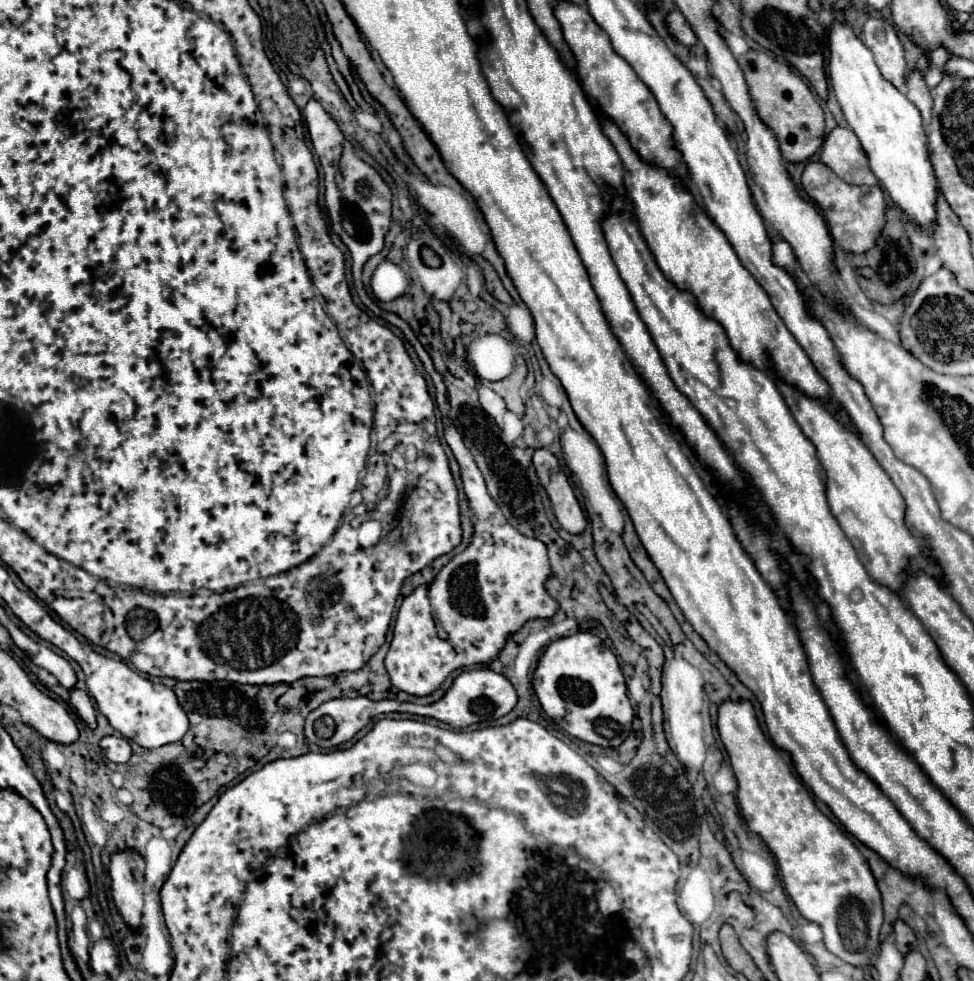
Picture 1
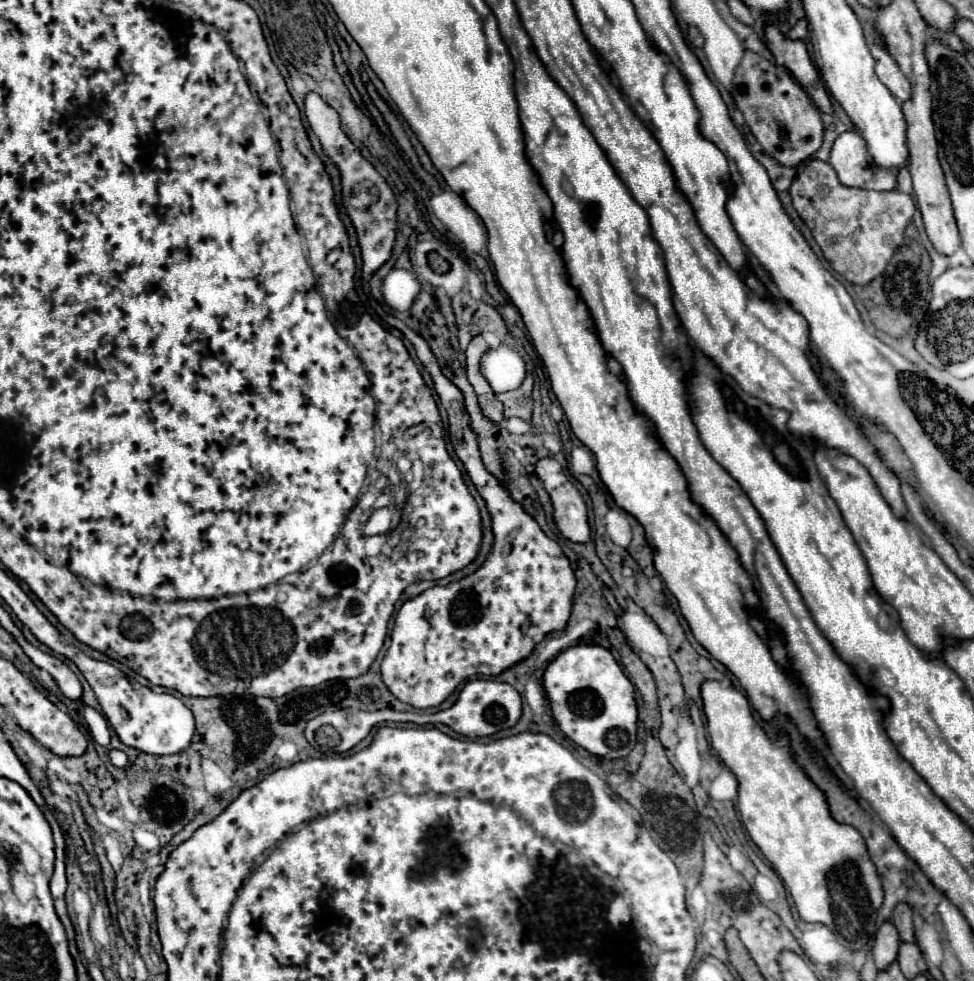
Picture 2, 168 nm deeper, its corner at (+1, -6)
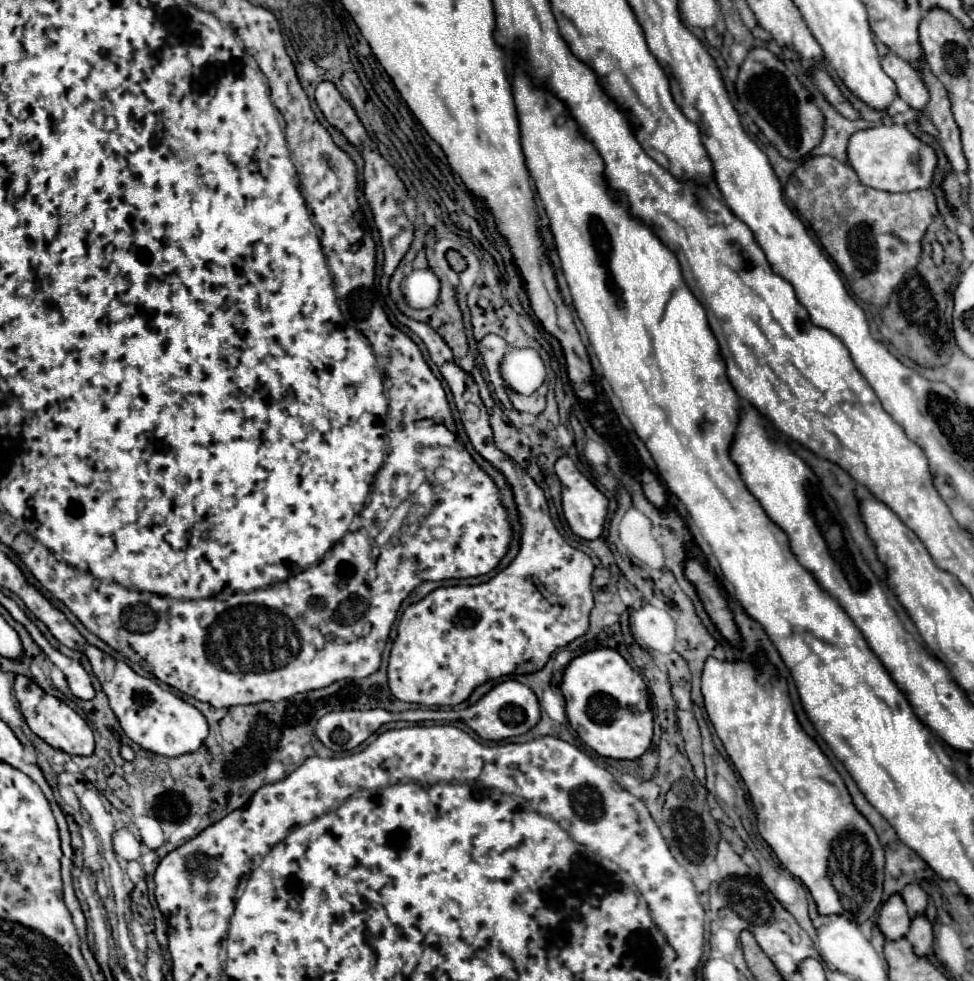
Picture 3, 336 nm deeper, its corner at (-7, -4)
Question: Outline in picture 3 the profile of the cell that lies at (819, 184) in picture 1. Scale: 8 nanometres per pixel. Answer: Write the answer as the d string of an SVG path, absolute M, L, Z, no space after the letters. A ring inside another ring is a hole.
M810 157L808 161L804 161L786 183L786 197L796 207L796 211L810 223L828 255L844 273L854 295L876 305L886 305L890 293L906 275L906 269L912 269L918 263L920 241L936 215L936 199L930 189L888 193L864 187L858 181L854 169L834 157Z

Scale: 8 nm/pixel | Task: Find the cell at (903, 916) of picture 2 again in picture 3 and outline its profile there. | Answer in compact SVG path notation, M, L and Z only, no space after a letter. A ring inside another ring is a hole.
M906 885L906 889L902 889L902 899L906 903L908 915L914 919L918 915L924 915L926 903L928 903L928 895L918 887L918 885Z

